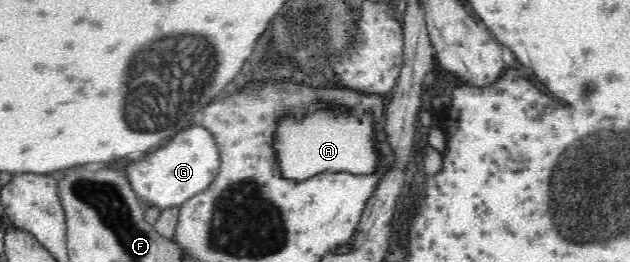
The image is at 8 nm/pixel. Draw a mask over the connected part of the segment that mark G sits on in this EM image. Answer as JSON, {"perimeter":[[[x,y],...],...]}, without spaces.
{"perimeter":[[[192,126],[178,132],[154,154],[130,164],[122,174],[128,176],[132,190],[144,206],[164,209],[179,207],[192,196],[206,190],[219,176],[219,148],[213,134],[202,126]]]}

